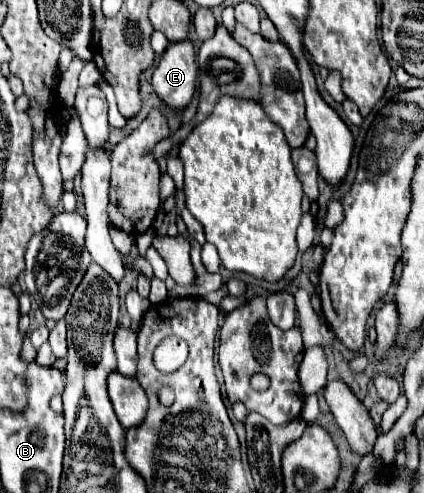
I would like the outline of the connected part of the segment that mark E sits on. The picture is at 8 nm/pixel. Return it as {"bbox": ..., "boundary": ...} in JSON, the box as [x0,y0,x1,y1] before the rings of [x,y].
{"bbox":[153,40,197,112],"boundary":[[[189,40],[169,44],[155,64],[153,90],[173,112],[183,112],[197,88],[197,62]]]}

